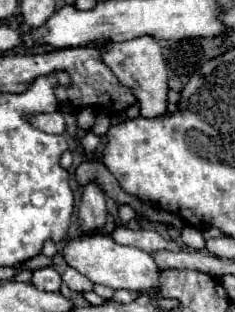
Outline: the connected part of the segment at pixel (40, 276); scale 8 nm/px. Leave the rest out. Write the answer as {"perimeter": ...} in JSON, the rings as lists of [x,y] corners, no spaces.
{"perimeter":[[[52,267],[36,269],[32,275],[32,285],[42,291],[58,291],[60,283],[62,283],[62,279],[60,279],[58,271],[54,271]]]}

